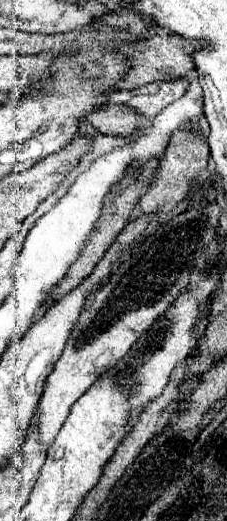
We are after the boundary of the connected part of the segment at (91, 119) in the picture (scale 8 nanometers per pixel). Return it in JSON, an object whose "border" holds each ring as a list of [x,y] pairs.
{"border":[[[105,103],[101,109],[89,113],[85,121],[109,135],[131,135],[137,129],[137,113],[129,111],[127,105],[115,103]]]}

